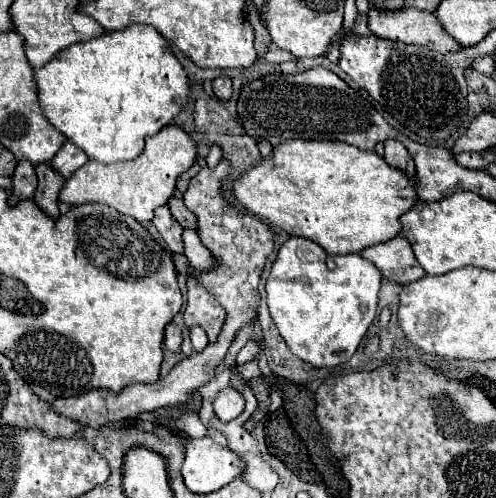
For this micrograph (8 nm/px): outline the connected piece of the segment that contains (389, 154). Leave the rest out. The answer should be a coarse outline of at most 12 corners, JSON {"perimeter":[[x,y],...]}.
{"perimeter":[[385,142],[385,158],[393,168],[415,178],[415,164],[401,142]]}

